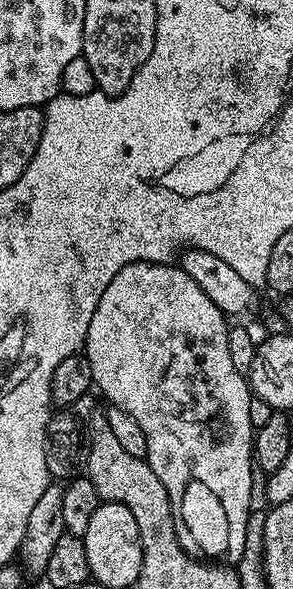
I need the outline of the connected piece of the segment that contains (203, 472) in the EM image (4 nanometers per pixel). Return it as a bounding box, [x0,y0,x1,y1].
[84,262,256,566]

